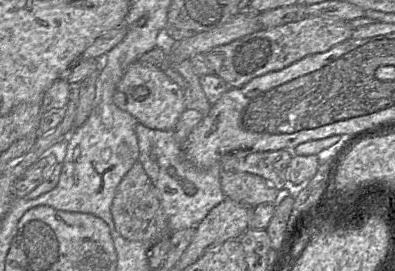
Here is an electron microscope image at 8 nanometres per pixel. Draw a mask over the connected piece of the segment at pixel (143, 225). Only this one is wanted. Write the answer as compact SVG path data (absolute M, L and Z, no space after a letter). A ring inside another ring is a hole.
M137 161L117 187L111 205L111 214L118 233L126 240L154 246L170 238L170 229L158 192Z

